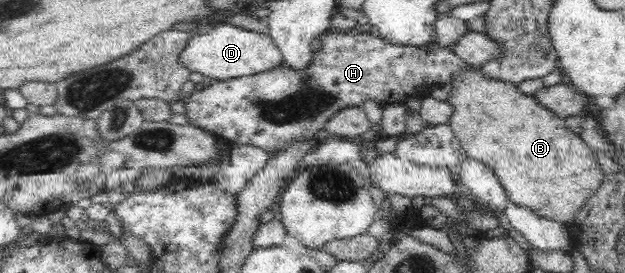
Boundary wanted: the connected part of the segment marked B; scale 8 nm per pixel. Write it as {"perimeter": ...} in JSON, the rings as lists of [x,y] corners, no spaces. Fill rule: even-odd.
{"perimeter":[[[479,67],[457,73],[451,82],[453,89],[449,102],[453,107],[453,114],[448,125],[467,156],[492,169],[494,176],[503,186],[507,200],[532,211],[538,217],[568,226],[576,214],[590,203],[605,177],[593,149],[568,129],[564,120],[552,110],[541,106],[532,96],[524,95],[514,84],[482,76]]]}

